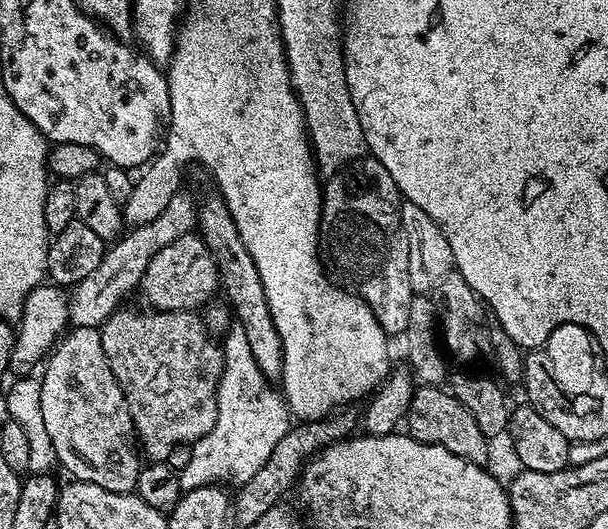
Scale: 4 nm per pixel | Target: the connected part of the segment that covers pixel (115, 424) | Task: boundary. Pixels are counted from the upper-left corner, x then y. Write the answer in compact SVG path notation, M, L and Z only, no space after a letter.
M70 328L67 335L56 342L44 365L45 373L40 374L41 410L56 464L62 465L70 473L70 478L95 483L112 493L133 493L143 461L139 456L139 442L133 432L133 420L125 396L107 363L107 355L103 355L100 328Z

